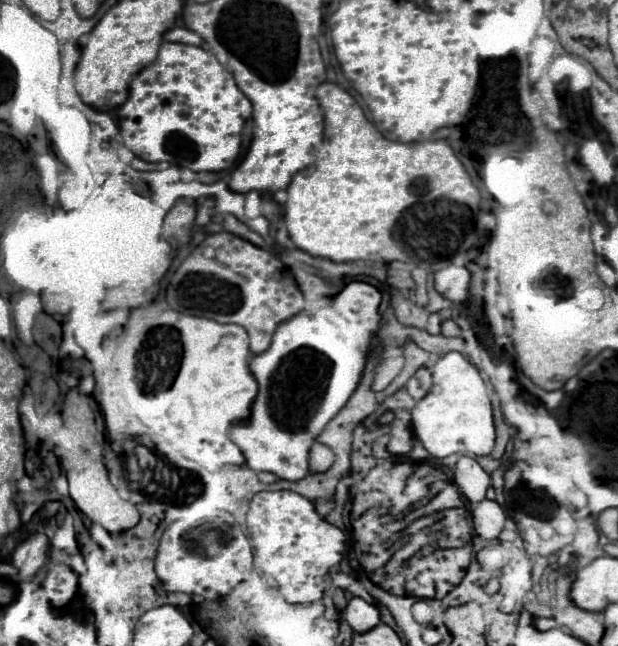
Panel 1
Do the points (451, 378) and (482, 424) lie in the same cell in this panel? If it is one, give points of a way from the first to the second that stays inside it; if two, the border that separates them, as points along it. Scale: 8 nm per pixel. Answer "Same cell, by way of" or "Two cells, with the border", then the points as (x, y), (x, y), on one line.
Same cell, by way of (473, 390)

